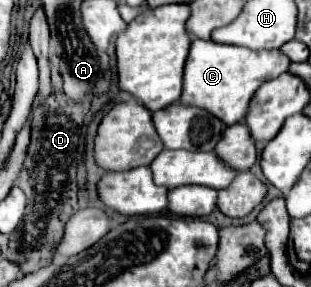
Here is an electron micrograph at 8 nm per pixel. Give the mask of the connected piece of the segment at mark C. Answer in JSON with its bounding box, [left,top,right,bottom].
[180,38,288,126]

